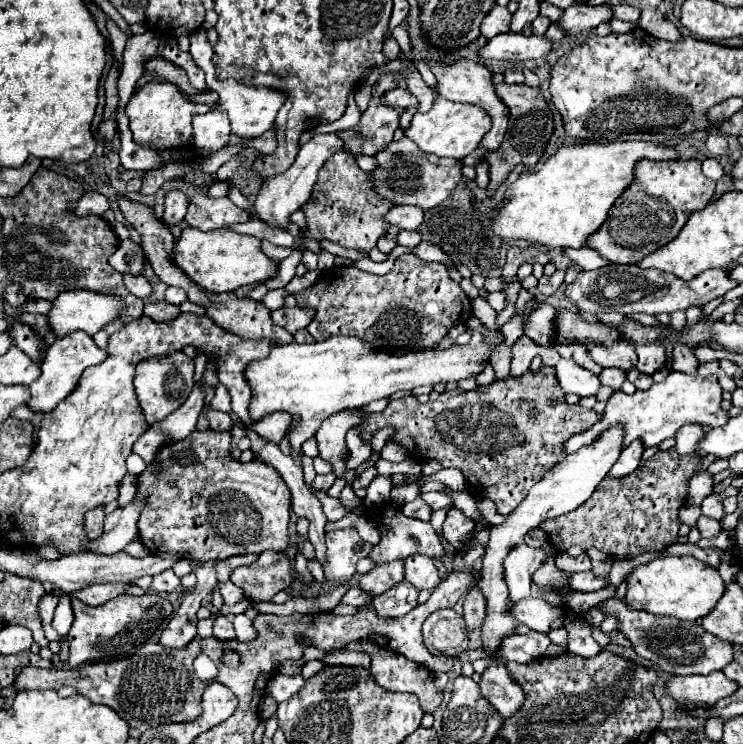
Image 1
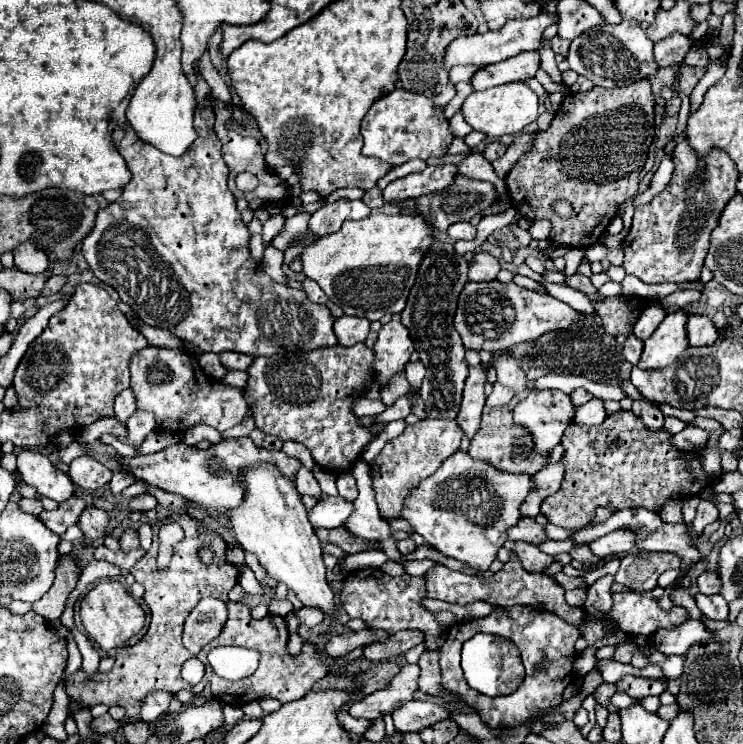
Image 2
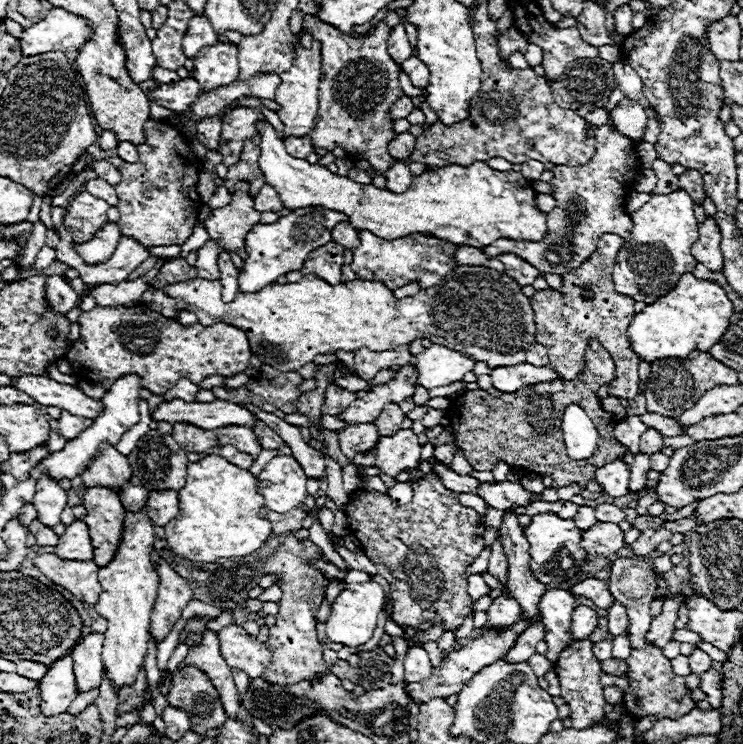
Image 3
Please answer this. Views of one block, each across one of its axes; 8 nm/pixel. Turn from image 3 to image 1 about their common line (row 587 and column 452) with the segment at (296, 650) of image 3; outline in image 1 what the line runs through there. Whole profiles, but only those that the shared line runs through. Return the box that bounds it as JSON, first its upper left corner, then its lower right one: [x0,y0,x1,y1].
[294,252,472,354]

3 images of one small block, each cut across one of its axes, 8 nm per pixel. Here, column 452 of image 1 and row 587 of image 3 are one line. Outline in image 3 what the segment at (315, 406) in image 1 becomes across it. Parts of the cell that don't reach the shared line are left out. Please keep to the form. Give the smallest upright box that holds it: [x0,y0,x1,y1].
[326,582,384,648]

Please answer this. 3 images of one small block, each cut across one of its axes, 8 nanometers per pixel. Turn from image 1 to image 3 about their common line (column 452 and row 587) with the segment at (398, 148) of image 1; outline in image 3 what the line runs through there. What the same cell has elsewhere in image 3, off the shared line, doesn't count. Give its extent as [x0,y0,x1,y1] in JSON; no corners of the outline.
[150,560,192,644]

